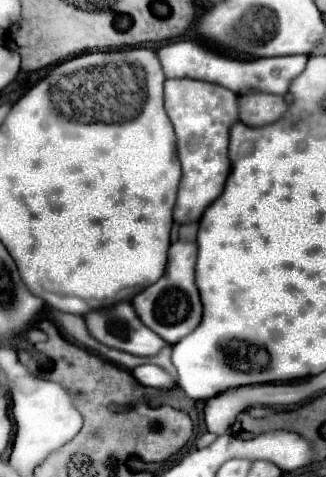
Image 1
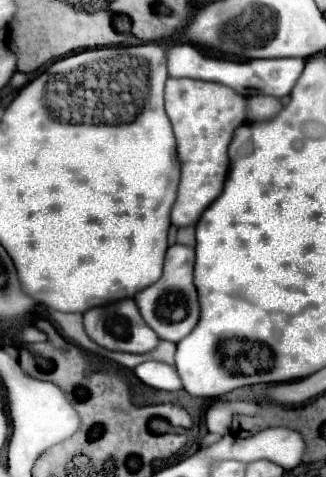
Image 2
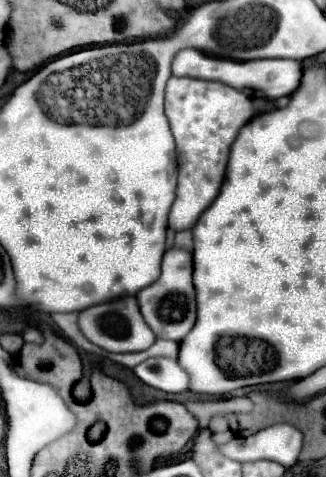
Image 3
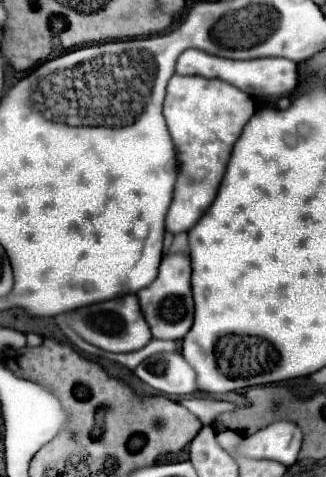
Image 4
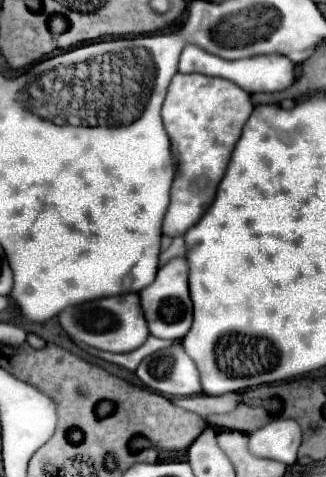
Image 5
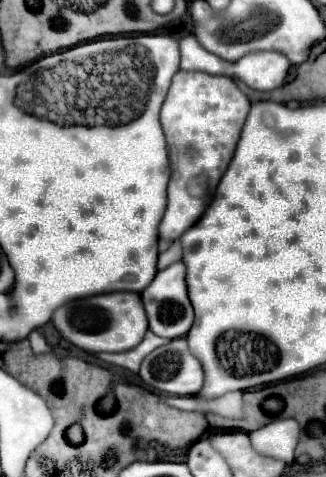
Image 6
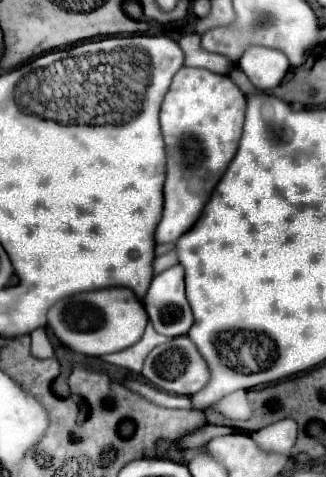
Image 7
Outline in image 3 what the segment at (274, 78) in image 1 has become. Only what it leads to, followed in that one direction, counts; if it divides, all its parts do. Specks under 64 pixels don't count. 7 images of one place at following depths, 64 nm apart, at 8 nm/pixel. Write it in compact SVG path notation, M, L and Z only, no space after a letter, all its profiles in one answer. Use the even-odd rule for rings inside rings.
M186 48L180 50L172 62L172 74L174 76L192 76L209 81L220 81L242 92L260 92L266 98L280 98L292 94L302 78L300 62L296 60L250 60L250 62L238 62L229 58L206 56L200 50Z

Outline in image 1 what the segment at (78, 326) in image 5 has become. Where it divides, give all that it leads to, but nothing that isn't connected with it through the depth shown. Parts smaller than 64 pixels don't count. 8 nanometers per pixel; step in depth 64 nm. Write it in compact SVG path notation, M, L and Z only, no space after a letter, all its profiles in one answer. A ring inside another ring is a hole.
M118 302L114 306L102 308L102 310L92 310L84 316L88 332L100 342L106 344L108 348L116 348L128 354L136 354L136 356L154 356L156 352L162 350L162 346L166 344L160 336L156 336L156 332L152 332L148 326L142 324L142 320L136 316L134 306L130 302Z

